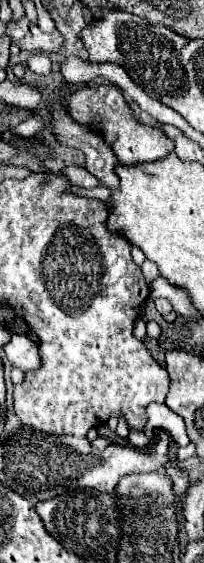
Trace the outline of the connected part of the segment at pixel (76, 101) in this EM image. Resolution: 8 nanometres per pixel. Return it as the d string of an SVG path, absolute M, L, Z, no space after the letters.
M114 84L76 90L66 98L66 106L72 120L98 132L122 164L160 160L174 150L172 140L162 130L148 124L140 124L140 120L130 112L130 106L126 104L122 92Z

